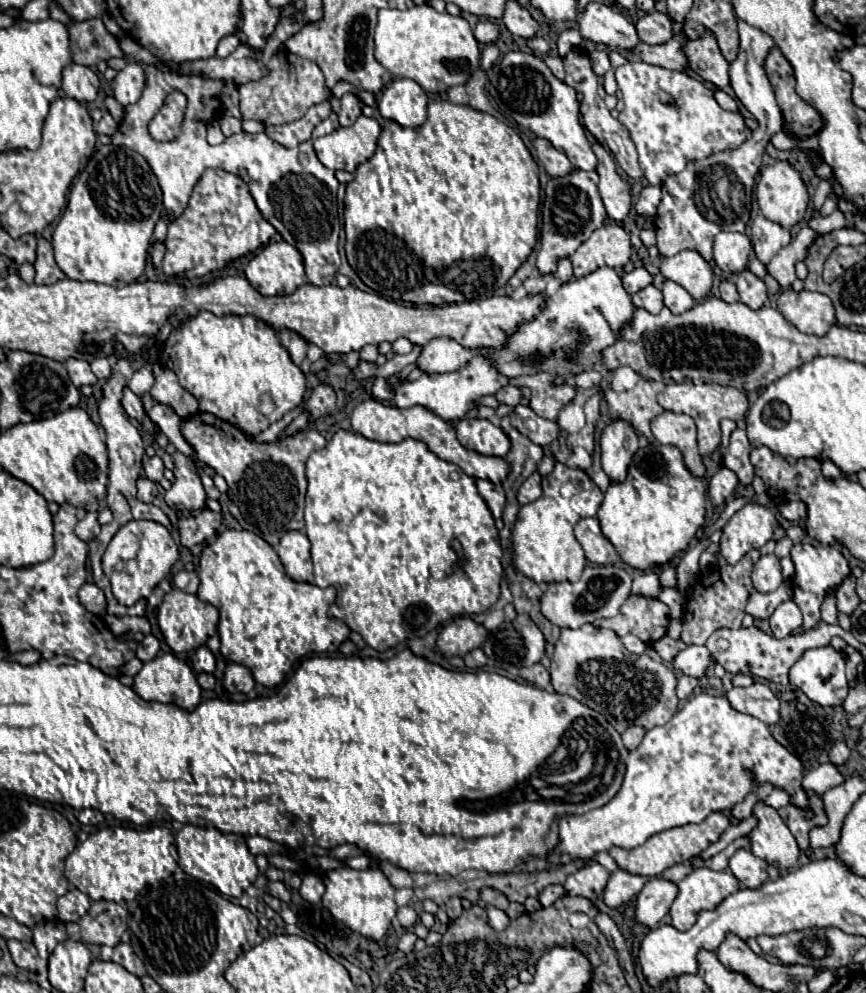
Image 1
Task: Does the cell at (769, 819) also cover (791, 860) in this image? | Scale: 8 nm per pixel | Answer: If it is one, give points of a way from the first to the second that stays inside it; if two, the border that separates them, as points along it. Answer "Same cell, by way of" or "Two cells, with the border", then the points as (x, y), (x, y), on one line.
Same cell, by way of (777, 840)

